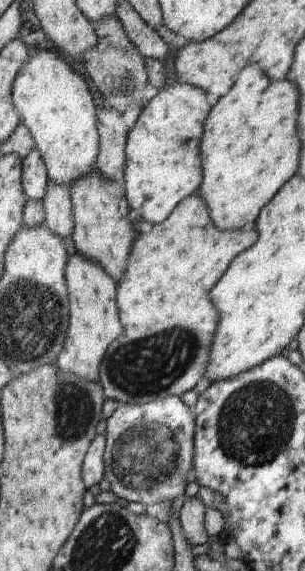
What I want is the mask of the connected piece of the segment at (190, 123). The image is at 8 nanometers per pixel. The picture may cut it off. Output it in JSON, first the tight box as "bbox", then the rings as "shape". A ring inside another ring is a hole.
{"bbox":[124,84,212,226],"shape":[[[190,84],[171,85],[144,105],[135,127],[128,132],[125,145],[124,197],[127,199],[134,218],[148,221],[153,226],[164,223],[183,199],[190,197],[199,189],[199,183],[201,183],[200,145],[205,121],[211,109],[212,106],[205,91]]]}

